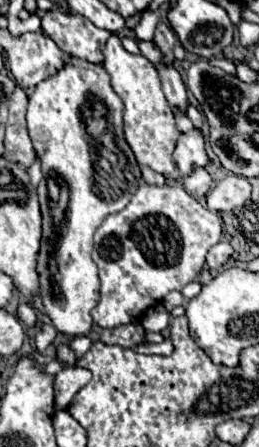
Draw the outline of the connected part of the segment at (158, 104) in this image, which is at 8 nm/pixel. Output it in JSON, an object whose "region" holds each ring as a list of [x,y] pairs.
{"region":[[[113,35],[107,41],[103,55],[105,55],[103,67],[111,77],[111,87],[125,105],[123,111],[125,139],[133,149],[139,165],[147,165],[165,177],[175,177],[177,167],[173,161],[173,151],[175,151],[175,139],[179,137],[179,129],[175,127],[175,117],[163,95],[159,75],[155,75],[155,67],[151,67],[151,63],[147,63],[143,55],[127,53],[117,35]]]}

